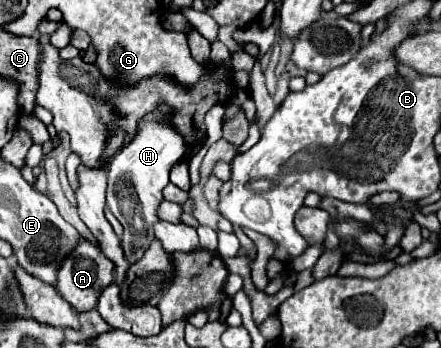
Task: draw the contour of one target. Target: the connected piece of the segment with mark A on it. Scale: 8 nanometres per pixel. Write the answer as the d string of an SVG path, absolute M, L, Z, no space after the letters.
M82 239L82 241L78 243L78 247L64 259L64 263L62 263L60 271L58 271L58 285L56 285L56 289L58 289L58 293L60 293L78 313L82 313L82 311L90 311L90 309L96 307L98 295L100 295L112 281L114 281L114 267L112 267L112 263L102 255L102 251L100 251L94 243Z

